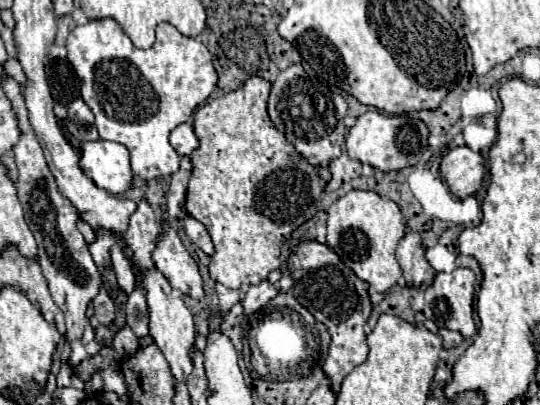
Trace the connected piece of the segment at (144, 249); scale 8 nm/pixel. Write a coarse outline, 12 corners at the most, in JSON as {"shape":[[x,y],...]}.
{"shape":[[140,200],[132,214],[126,244],[136,264],[152,268],[150,252],[162,228],[150,204]]}

